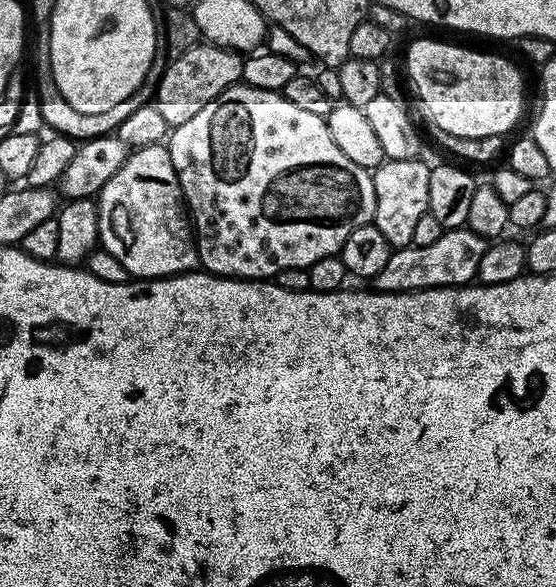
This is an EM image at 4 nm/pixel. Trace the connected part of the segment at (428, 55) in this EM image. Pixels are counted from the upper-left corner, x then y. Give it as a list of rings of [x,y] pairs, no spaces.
[[[414,40],[410,44],[410,49],[406,52],[406,68],[404,64],[404,72],[406,75],[406,72],[408,75],[410,75],[410,80],[412,83],[414,83],[414,88],[416,91],[418,91],[418,96],[420,99],[422,99],[422,104],[424,107],[426,107],[426,112],[428,115],[430,115],[430,120],[432,123],[435,124],[435,129],[437,129],[438,132],[447,132],[448,134],[456,134],[456,138],[472,138],[475,140],[476,138],[488,138],[489,136],[501,136],[505,137],[507,135],[506,132],[510,132],[513,130],[514,127],[518,124],[518,119],[522,116],[522,76],[520,73],[518,73],[518,68],[516,65],[513,64],[510,60],[505,60],[502,56],[493,56],[490,52],[477,52],[474,48],[461,48],[458,44],[445,44],[442,40]]]

